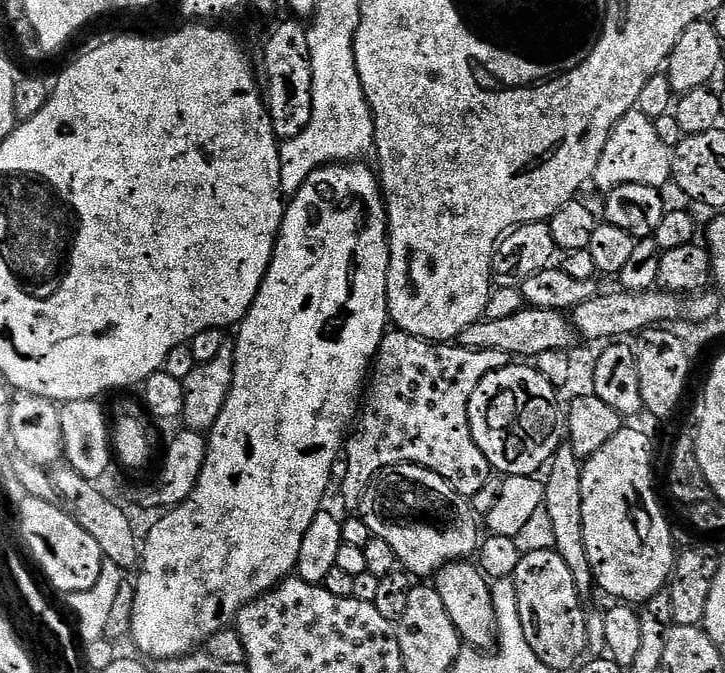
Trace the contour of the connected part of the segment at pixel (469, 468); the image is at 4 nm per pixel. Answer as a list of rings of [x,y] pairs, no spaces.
[[[389,330],[385,332],[382,342],[380,343],[380,349],[376,352],[375,361],[370,369],[370,383],[367,385],[366,395],[362,400],[362,411],[355,421],[354,431],[346,440],[348,473],[344,476],[342,496],[352,496],[352,506],[359,505],[361,500],[356,497],[356,492],[361,492],[360,488],[363,488],[364,491],[368,488],[364,484],[364,476],[368,476],[368,472],[372,472],[372,468],[377,468],[379,472],[383,472],[385,468],[393,468],[395,464],[417,464],[442,477],[459,496],[473,498],[472,496],[478,495],[479,492],[487,486],[488,479],[493,478],[494,471],[490,462],[487,461],[486,455],[483,454],[482,450],[480,450],[472,440],[468,407],[470,406],[471,395],[474,394],[474,390],[478,389],[478,384],[482,382],[482,378],[486,378],[492,371],[497,371],[509,364],[510,358],[502,350],[474,350],[473,348],[461,348],[452,342],[423,340],[417,336],[410,335],[408,332],[401,332],[399,330]]]

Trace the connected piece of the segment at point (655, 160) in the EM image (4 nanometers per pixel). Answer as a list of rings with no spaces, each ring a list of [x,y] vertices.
[[[639,110],[627,112],[614,126],[610,138],[606,142],[606,150],[602,150],[602,158],[598,158],[598,166],[594,170],[591,183],[597,184],[604,194],[612,192],[620,186],[650,186],[661,190],[667,189],[672,180],[672,153],[666,141],[660,137],[657,121],[650,119]]]

